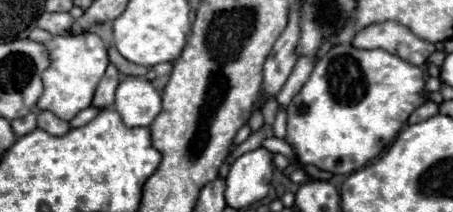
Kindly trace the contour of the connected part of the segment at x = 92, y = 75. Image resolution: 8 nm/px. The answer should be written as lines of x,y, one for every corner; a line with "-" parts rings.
35,28
29,34
29,40
45,44
49,56
49,68
43,70
43,94
37,100
37,110
49,110
63,120
73,120
81,110
91,106
95,88
105,74
109,64
107,48
97,34
77,34
77,36
53,36
41,28

